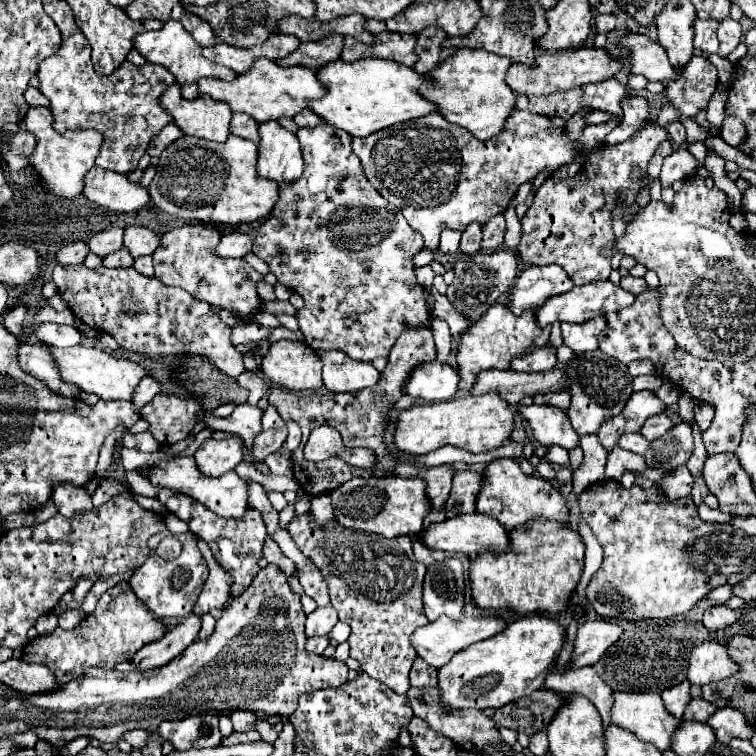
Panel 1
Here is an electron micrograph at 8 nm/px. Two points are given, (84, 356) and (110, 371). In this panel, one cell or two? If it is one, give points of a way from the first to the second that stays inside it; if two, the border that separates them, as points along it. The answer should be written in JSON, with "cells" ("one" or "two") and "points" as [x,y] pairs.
{"cells":"one","points":[[97,367]]}

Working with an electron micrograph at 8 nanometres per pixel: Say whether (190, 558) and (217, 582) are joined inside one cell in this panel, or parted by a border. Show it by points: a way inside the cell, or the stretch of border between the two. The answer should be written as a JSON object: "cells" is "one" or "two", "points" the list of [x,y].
{"cells":"two","points":[[193,612],[194,605],[204,588],[204,583],[209,577],[209,567],[205,555]]}

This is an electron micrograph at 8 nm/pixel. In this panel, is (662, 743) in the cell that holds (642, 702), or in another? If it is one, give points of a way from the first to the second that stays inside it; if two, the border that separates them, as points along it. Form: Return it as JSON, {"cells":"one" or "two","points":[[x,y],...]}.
{"cells":"one","points":[[648,731]]}

